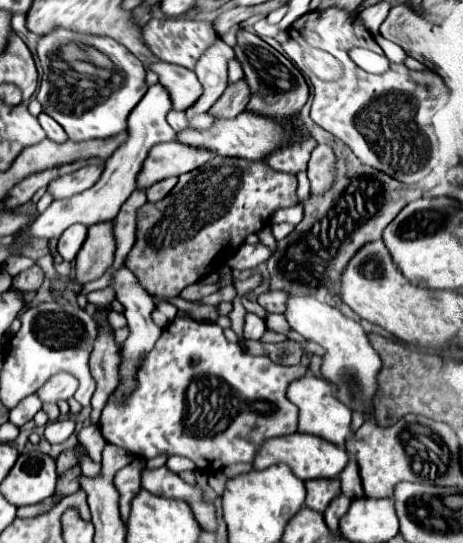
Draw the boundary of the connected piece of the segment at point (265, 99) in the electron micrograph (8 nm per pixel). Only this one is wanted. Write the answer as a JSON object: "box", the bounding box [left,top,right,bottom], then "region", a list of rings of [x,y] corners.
{"box":[234,30,310,120],"region":[[[248,30],[238,32],[238,46],[234,48],[234,52],[236,52],[236,58],[240,58],[244,64],[244,78],[248,80],[252,90],[248,110],[254,110],[260,114],[272,114],[272,118],[278,118],[278,120],[286,120],[302,110],[310,90],[302,72],[284,54],[280,54],[276,48],[272,48],[260,36]]]}

